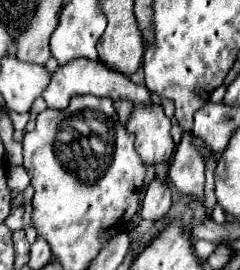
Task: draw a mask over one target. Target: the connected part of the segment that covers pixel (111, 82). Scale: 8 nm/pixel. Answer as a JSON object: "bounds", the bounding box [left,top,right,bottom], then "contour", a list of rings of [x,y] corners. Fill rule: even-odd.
{"bounds":[42,59,150,111],"contour":[[[72,59],[72,63],[66,63],[58,67],[52,77],[48,87],[42,93],[42,99],[50,109],[62,111],[70,105],[70,101],[78,95],[96,95],[96,97],[110,97],[110,99],[130,99],[132,103],[150,103],[150,91],[142,85],[134,85],[128,81],[122,73],[112,71],[108,65],[102,61],[90,61],[90,59]]]}

